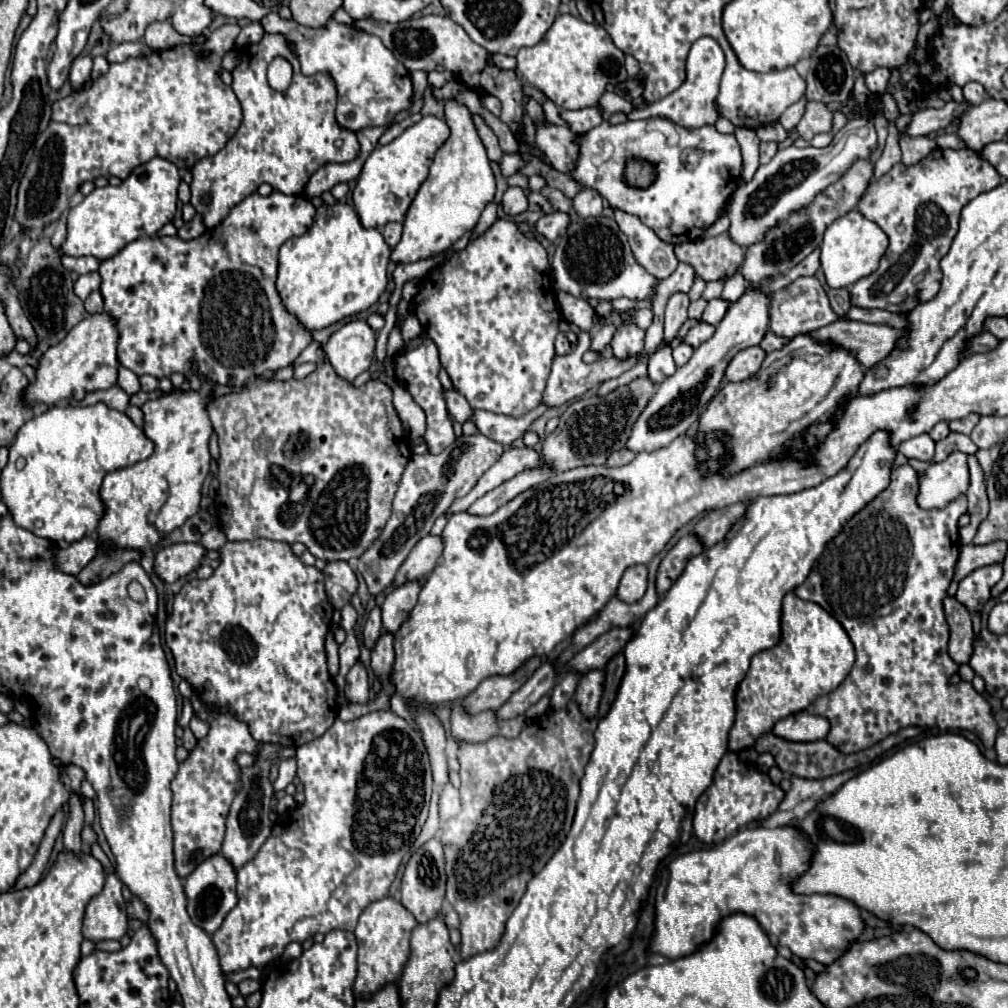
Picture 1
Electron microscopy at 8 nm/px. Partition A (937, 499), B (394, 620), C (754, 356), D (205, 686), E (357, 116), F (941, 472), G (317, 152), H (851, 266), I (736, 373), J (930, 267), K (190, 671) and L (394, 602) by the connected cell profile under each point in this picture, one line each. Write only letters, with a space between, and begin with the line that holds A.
A F
B L
C I
D K
E
G
H
J

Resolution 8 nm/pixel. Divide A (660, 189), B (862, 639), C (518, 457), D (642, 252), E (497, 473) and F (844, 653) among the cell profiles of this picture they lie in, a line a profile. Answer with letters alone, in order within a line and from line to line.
A
B
C E
D
F

